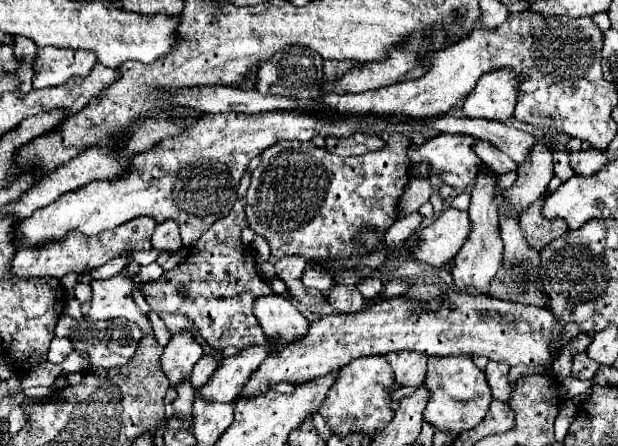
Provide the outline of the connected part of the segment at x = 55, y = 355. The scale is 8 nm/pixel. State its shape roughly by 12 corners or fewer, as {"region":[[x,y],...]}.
{"region":[[55,336],[48,362],[62,362],[72,350],[70,338]]}

